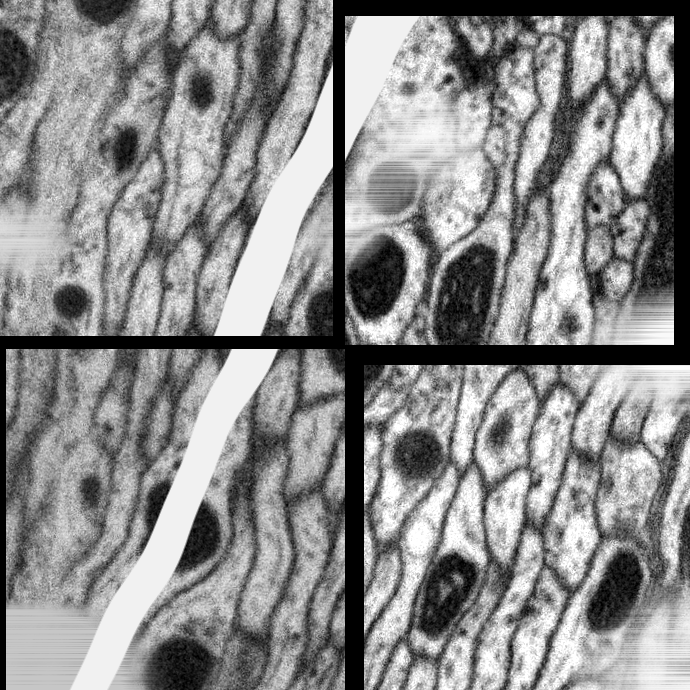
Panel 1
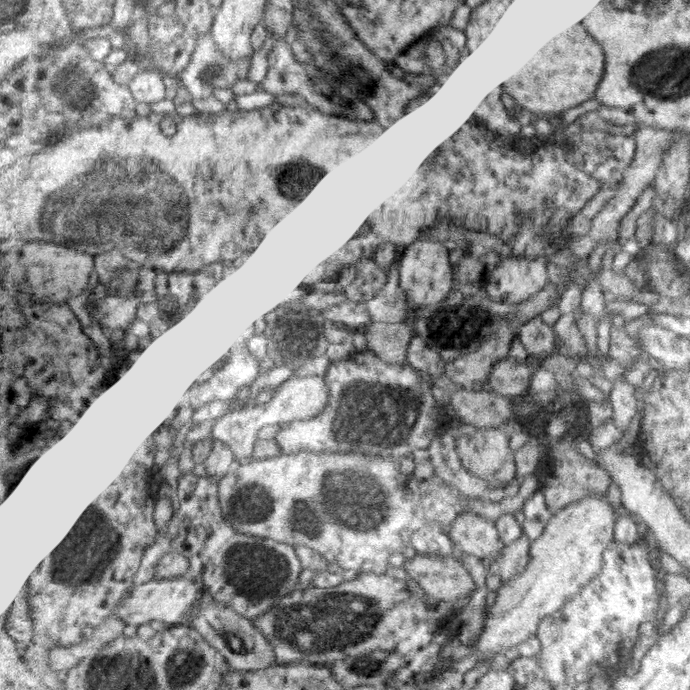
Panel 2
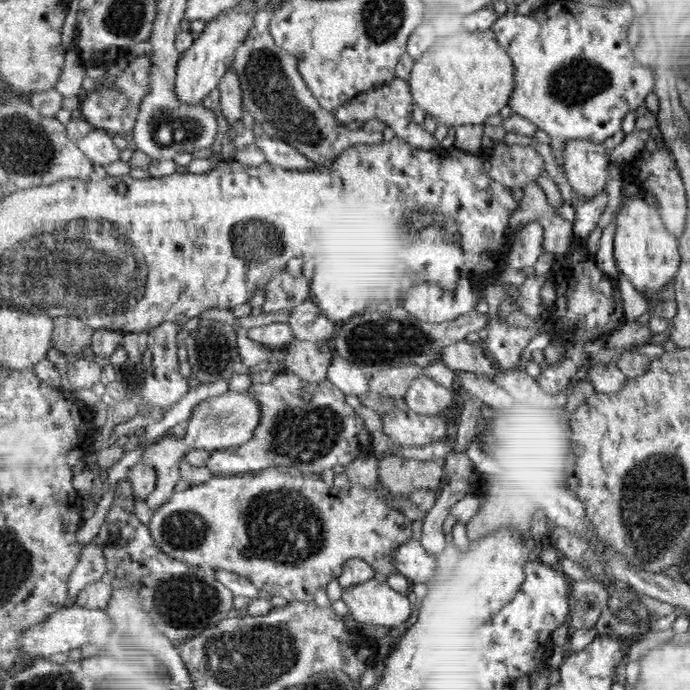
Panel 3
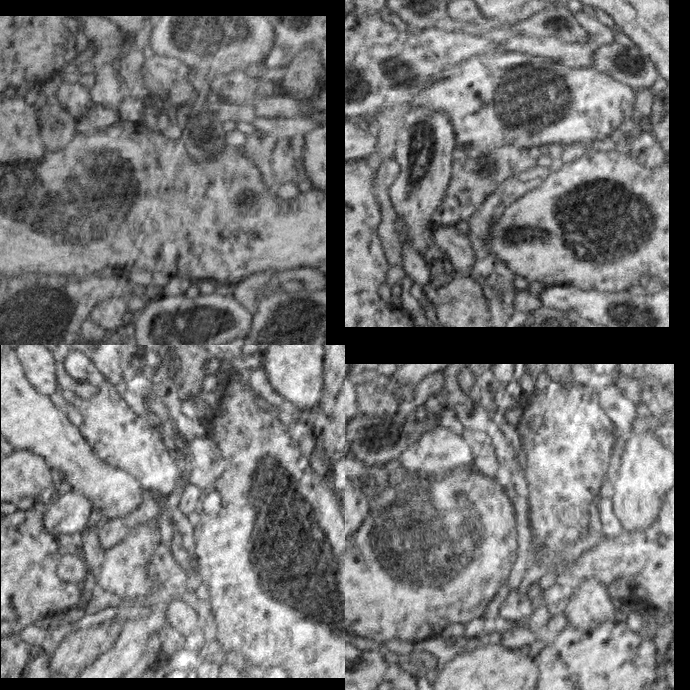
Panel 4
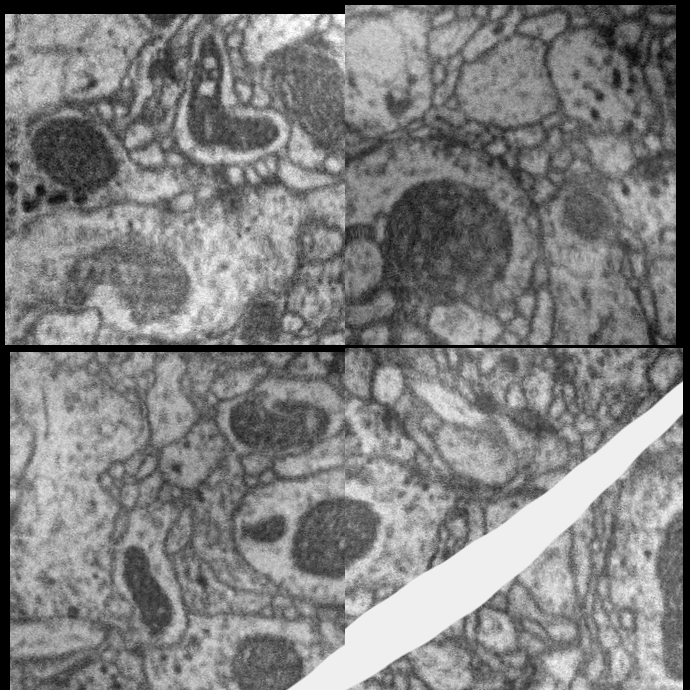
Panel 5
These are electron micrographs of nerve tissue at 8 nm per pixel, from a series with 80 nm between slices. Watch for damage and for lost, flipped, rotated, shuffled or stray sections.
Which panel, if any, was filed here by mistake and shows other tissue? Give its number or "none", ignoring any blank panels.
1

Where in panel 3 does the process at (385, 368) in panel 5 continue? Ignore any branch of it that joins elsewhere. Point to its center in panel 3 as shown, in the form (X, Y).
(348, 378)

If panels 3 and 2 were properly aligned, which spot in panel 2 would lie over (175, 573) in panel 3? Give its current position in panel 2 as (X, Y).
(246, 543)

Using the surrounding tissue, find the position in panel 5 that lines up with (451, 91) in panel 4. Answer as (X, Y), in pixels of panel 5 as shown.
(190, 678)

